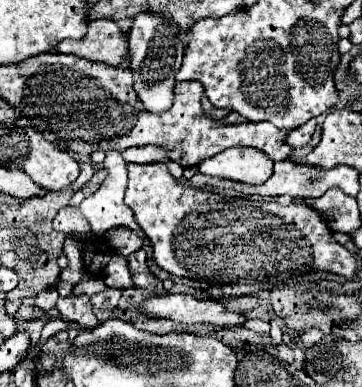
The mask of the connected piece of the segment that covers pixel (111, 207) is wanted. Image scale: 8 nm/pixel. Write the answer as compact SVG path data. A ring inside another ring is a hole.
M107 151L107 153L105 153L103 167L107 169L105 181L101 183L101 187L99 187L93 195L89 195L87 199L81 201L79 211L85 215L85 219L87 219L89 225L91 225L91 231L93 231L95 235L103 235L103 233L107 233L107 231L113 229L113 227L129 227L129 229L137 231L137 233L143 237L143 241L147 241L145 233L139 229L137 221L133 219L131 207L125 205L124 195L125 187L127 187L127 163L123 161L121 153L119 153L119 151Z

